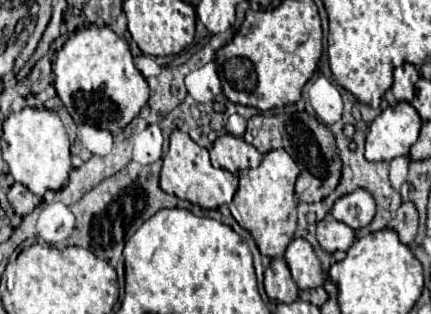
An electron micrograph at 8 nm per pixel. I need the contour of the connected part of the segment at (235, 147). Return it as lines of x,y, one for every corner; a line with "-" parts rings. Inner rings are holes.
234,135
218,137
209,153
214,167
221,167
234,175
242,169
258,167
262,161
262,155
256,151
256,147

